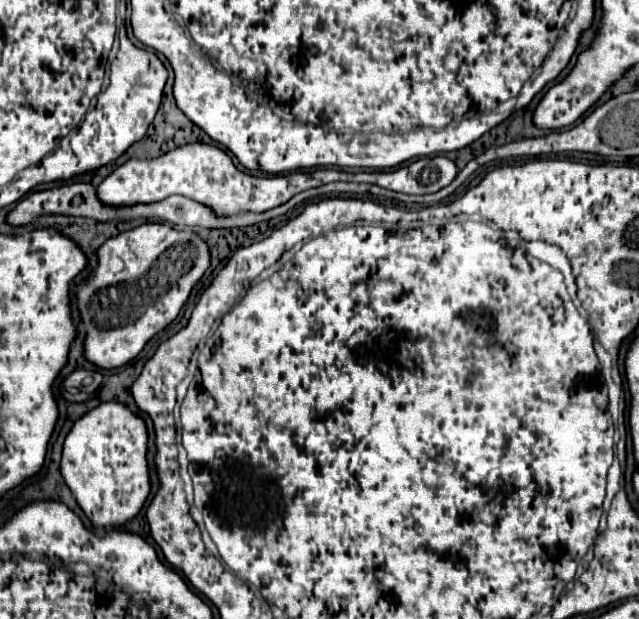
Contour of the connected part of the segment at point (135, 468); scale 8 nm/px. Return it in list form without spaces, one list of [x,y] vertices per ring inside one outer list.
[[[103,402],[73,424],[63,446],[61,474],[93,528],[109,532],[139,514],[151,492],[147,452],[145,420],[125,404]]]

